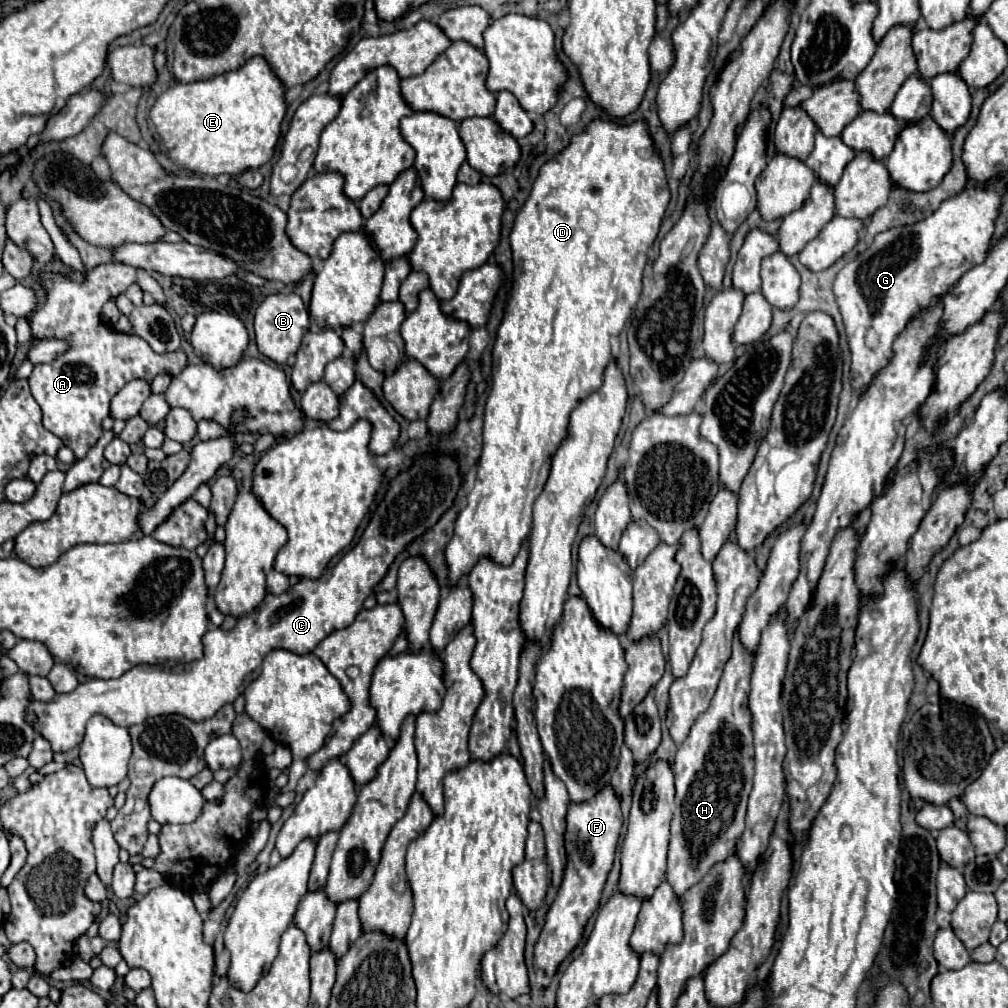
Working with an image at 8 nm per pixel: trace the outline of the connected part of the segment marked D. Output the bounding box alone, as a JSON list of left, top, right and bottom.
[445,119,671,583]

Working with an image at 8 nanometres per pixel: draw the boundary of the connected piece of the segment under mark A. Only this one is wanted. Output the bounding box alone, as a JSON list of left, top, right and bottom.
[29,263,187,461]

